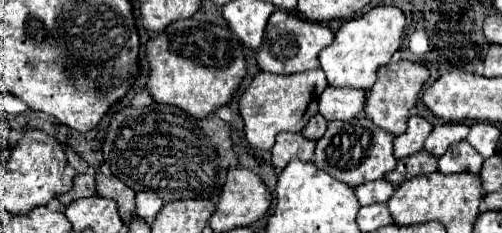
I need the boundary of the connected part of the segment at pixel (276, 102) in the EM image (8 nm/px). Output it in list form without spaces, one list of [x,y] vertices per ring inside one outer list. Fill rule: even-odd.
[[[322,69],[304,71],[296,75],[272,75],[266,71],[256,73],[238,99],[238,111],[244,121],[244,137],[250,143],[250,147],[272,149],[274,137],[278,133],[298,133],[308,123],[308,119],[318,113],[318,95],[324,91],[326,85],[328,81]]]

